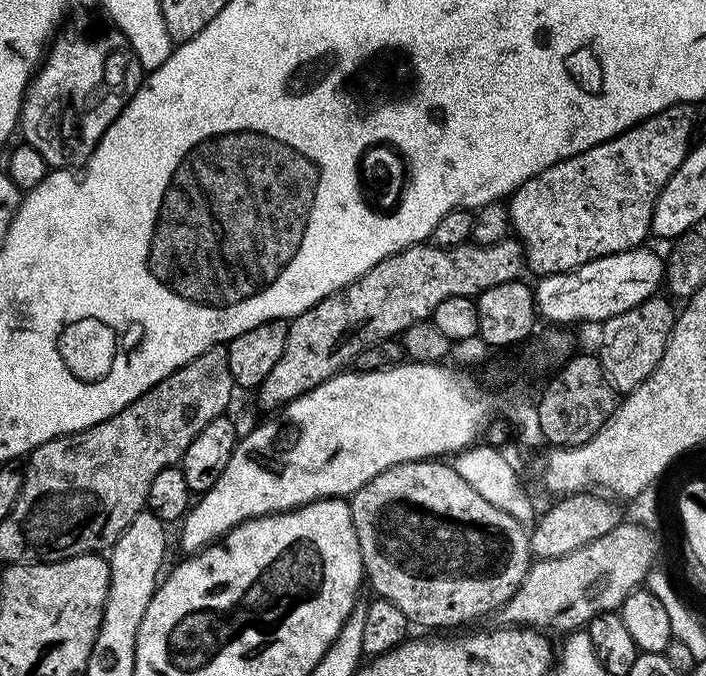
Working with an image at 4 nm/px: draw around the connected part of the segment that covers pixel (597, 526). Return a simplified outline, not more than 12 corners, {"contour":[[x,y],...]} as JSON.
{"contour":[[590,490],[539,515],[537,559],[566,555],[623,519],[619,503]]}

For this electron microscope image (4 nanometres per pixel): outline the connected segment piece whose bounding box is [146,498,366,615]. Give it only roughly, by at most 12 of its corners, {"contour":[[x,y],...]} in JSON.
{"contour":[[344,498],[254,516],[161,579],[146,612],[226,608],[294,538],[324,556],[314,612],[356,607]]}

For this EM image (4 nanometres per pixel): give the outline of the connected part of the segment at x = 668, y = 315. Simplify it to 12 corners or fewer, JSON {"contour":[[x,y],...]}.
{"contour":[[651,296],[603,321],[613,385],[648,379],[668,345],[673,301]]}

